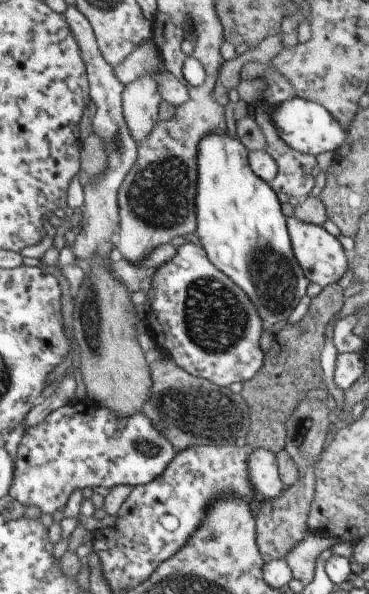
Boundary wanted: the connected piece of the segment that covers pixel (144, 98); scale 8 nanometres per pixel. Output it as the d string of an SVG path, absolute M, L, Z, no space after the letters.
M147 74L126 84L123 91L123 110L131 136L137 144L145 143L159 122L159 106L162 92L159 92L159 74Z

